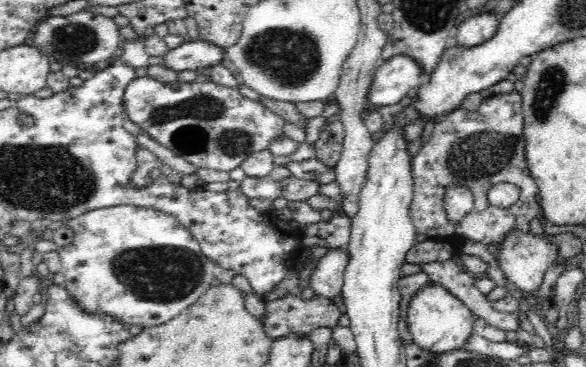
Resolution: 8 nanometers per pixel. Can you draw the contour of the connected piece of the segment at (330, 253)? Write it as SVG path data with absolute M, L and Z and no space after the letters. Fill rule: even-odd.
M347 246L328 250L326 255L319 259L318 266L313 270L313 273L308 279L308 287L314 291L314 295L319 295L325 298L334 298L341 295L341 289L344 282L344 275L349 263L349 254Z

